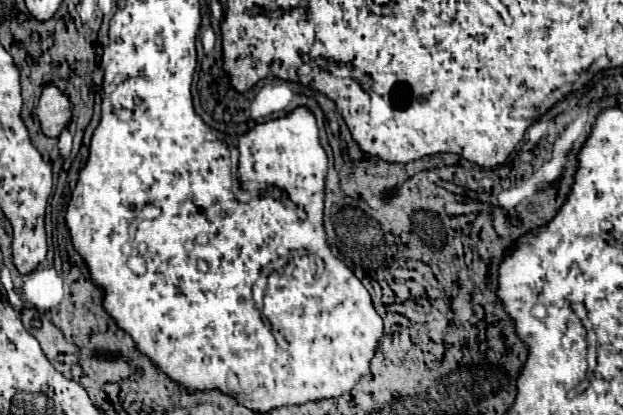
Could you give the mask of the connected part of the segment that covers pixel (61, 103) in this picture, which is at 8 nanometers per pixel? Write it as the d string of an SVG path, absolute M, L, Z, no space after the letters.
M46 84L38 104L42 132L48 138L58 138L72 124L72 108L70 98L56 84Z

